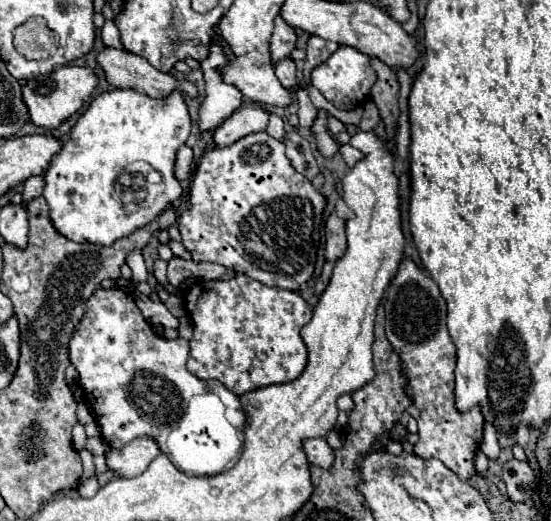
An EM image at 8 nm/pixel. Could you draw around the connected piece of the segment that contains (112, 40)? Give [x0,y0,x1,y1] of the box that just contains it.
[100,21,124,49]

